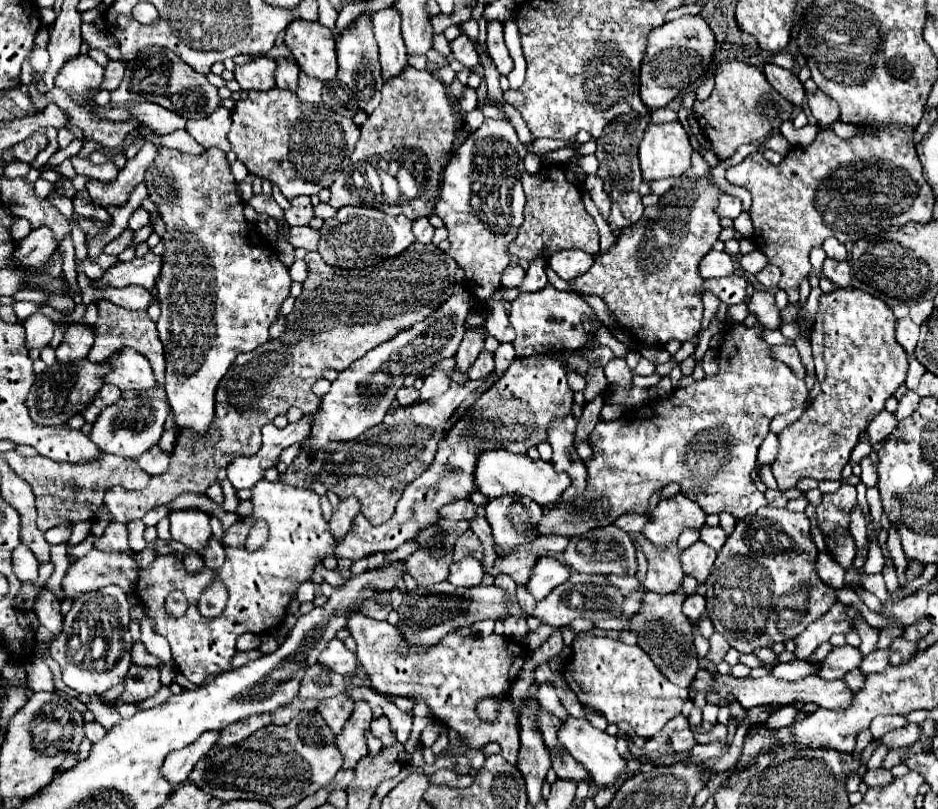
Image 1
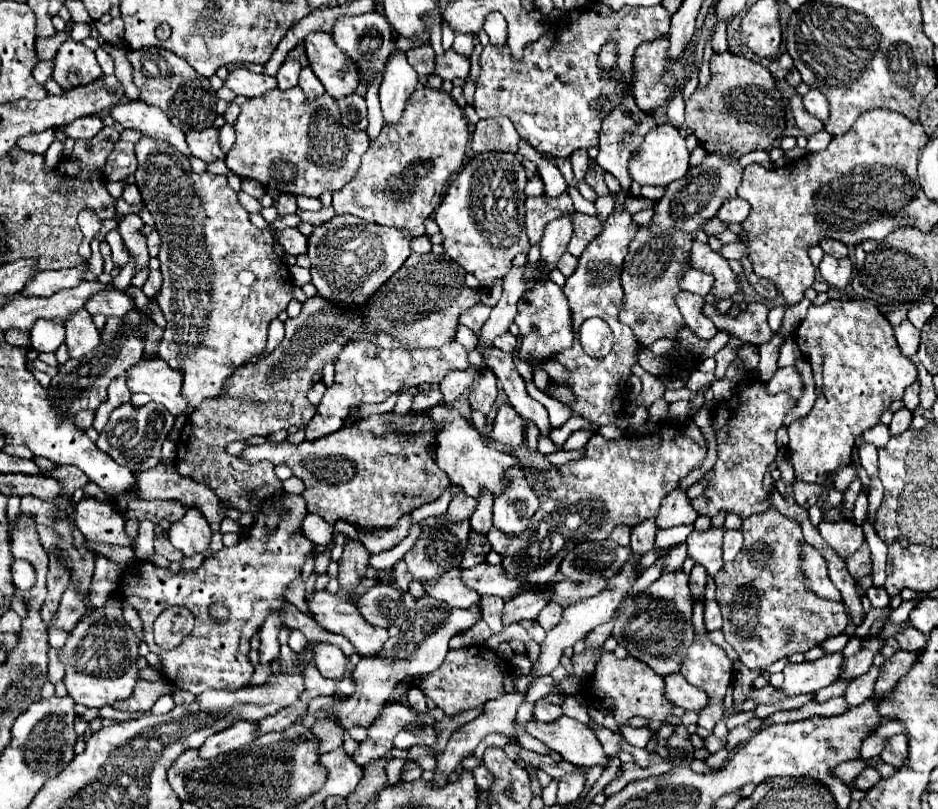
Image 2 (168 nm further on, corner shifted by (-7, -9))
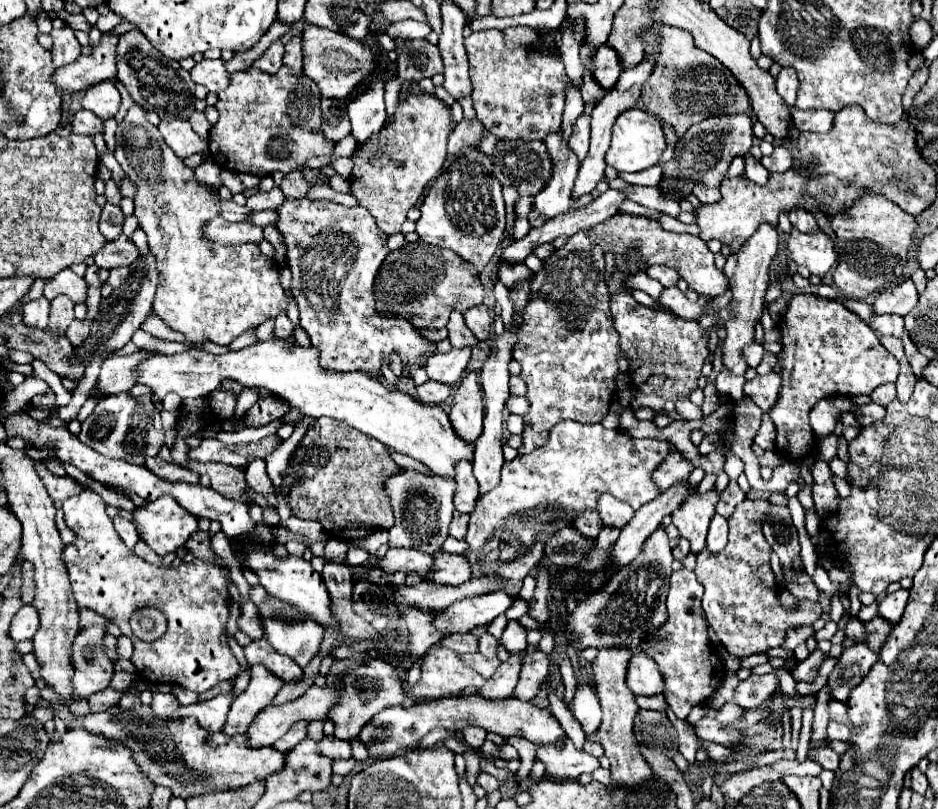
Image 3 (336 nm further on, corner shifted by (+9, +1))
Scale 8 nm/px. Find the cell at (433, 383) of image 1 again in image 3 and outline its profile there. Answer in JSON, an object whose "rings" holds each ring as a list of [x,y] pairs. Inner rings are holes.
{"rings":[[[452,348],[446,354],[430,356],[424,368],[426,368],[430,380],[452,386],[464,374],[468,360],[470,360],[470,348]]]}

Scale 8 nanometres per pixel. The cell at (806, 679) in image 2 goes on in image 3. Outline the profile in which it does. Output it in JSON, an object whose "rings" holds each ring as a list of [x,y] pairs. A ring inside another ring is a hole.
{"rings":[[[752,674],[748,680],[742,680],[738,684],[734,692],[734,702],[744,710],[754,710],[776,690],[778,690],[778,678],[774,674],[764,674],[764,676]]]}

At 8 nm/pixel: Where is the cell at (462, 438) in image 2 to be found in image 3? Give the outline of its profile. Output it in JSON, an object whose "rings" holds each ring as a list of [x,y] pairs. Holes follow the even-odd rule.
{"rings":[[[270,338],[266,342],[258,342],[254,346],[238,350],[238,352],[228,352],[228,354],[220,354],[220,356],[206,354],[202,350],[190,350],[190,352],[174,354],[174,356],[156,354],[156,356],[150,356],[144,362],[140,362],[136,372],[138,372],[138,382],[150,386],[152,392],[160,398],[164,398],[168,392],[176,392],[184,400],[200,398],[200,396],[214,392],[224,380],[232,380],[232,382],[238,382],[248,388],[252,388],[252,386],[266,388],[266,390],[274,392],[276,396],[288,400],[302,414],[312,416],[312,418],[328,416],[332,420],[342,420],[342,422],[350,424],[352,428],[376,438],[384,446],[412,456],[414,460],[426,464],[432,472],[436,472],[440,476],[454,476],[454,464],[460,460],[472,460],[472,454],[474,454],[474,446],[456,436],[446,412],[440,406],[426,406],[426,404],[414,402],[408,394],[404,394],[400,390],[386,390],[386,386],[382,386],[376,378],[368,378],[368,374],[364,374],[362,370],[356,370],[356,372],[324,370],[322,366],[318,366],[318,350],[314,346],[304,348],[304,346],[296,344],[294,340],[288,342],[288,340]]]}

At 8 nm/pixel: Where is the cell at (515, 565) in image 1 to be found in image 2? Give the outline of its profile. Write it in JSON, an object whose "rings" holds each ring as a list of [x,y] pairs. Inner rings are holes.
{"rings":[[[486,562],[464,570],[462,580],[468,588],[476,590],[480,596],[490,594],[490,596],[500,596],[504,600],[512,600],[516,594],[524,590],[524,584],[528,584],[528,580],[524,580],[522,576],[510,578],[504,572],[504,568]]]}

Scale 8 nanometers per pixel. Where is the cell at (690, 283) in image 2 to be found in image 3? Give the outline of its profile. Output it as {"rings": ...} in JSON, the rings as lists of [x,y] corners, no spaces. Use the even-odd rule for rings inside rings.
{"rings":[[[650,266],[650,268],[646,270],[646,274],[648,274],[652,280],[658,280],[664,288],[676,286],[676,282],[678,282],[678,278],[680,278],[680,274],[678,274],[676,270],[672,270],[672,268],[668,268],[668,266]]]}

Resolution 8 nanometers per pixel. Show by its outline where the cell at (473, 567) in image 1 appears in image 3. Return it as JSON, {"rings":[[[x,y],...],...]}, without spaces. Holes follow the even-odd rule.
{"rings":[[[388,548],[384,558],[376,558],[374,566],[378,566],[384,574],[394,572],[418,572],[422,578],[430,572],[432,556],[420,554],[420,550],[408,550],[408,548]]]}

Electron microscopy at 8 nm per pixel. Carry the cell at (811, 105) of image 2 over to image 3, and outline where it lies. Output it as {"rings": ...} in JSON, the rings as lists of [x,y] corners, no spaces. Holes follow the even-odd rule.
{"rings":[[[782,68],[778,78],[776,78],[776,90],[784,98],[788,106],[794,106],[796,102],[796,92],[798,92],[798,76],[796,70],[792,68]]]}

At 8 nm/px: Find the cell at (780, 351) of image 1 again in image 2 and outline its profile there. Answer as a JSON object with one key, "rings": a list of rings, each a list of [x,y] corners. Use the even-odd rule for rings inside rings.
{"rings":[[[784,366],[784,368],[778,368],[778,372],[772,376],[772,380],[768,382],[768,392],[774,394],[774,392],[788,392],[792,398],[800,398],[802,392],[804,392],[804,382],[802,382],[802,376],[800,372],[796,370],[796,366]]]}

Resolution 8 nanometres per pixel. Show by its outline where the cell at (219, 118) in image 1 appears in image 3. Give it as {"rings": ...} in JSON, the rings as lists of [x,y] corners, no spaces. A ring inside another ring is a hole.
{"rings":[[[170,120],[170,122],[160,122],[158,126],[160,134],[164,136],[164,142],[174,150],[176,156],[180,158],[186,158],[186,156],[192,156],[196,152],[204,152],[208,148],[206,140],[200,138],[190,122],[186,120]]]}

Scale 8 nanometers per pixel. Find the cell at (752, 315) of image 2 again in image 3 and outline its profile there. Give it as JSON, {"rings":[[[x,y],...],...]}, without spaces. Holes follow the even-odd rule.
{"rings":[[[676,286],[664,288],[660,298],[656,300],[656,306],[662,308],[662,310],[672,312],[674,316],[684,318],[684,320],[698,320],[702,316],[702,312],[714,314],[710,308],[700,308],[696,302],[690,302]]]}

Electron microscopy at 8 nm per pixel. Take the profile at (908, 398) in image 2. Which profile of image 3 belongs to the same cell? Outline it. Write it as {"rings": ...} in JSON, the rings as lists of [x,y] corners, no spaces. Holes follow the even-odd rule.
{"rings":[[[882,384],[876,390],[872,390],[870,402],[876,402],[880,406],[888,406],[896,398],[896,386],[894,384]]]}

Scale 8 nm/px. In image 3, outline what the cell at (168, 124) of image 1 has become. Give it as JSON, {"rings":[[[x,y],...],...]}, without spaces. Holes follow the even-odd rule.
{"rings":[[[100,82],[98,86],[90,86],[82,96],[82,108],[92,110],[98,118],[108,120],[114,118],[120,106],[120,94],[114,82]]]}

